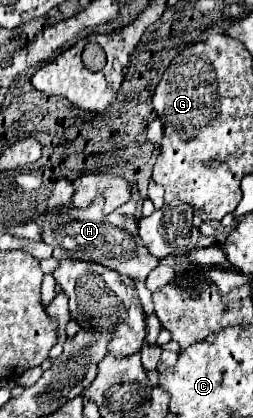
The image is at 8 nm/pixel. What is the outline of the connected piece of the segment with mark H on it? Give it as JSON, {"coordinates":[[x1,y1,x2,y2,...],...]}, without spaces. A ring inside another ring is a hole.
{"coordinates":[[97,196,85,210,73,208,73,204,69,204,65,208,53,208,53,212,43,210,43,218,45,222,41,226,41,240,53,248,55,260,79,258,87,262,99,262,133,280,145,280,149,272,159,264,159,258,151,256,149,250,139,244,141,238,137,234,135,200,127,202,111,214,105,214,103,200]]}

